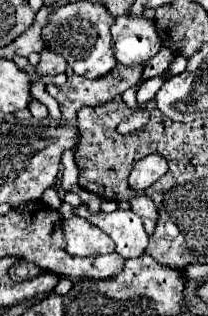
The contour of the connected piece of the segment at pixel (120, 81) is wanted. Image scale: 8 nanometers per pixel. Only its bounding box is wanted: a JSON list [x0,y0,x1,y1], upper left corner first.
[45,65,143,125]

